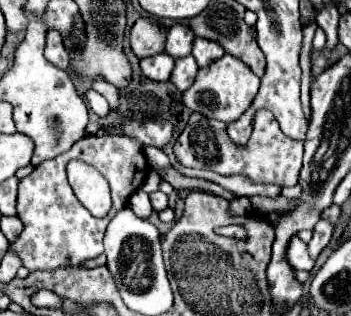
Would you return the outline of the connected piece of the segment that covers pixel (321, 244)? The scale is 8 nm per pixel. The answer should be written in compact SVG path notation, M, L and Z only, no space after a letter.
M320 219L314 227L314 237L312 241L308 243L308 251L310 251L310 257L316 259L320 255L320 251L330 243L332 239L332 233L334 233L334 225L328 221L328 219Z

